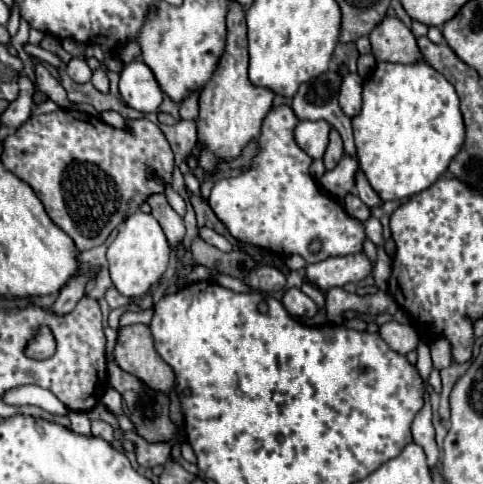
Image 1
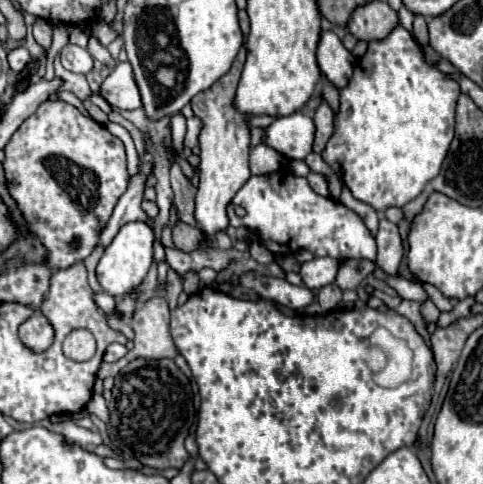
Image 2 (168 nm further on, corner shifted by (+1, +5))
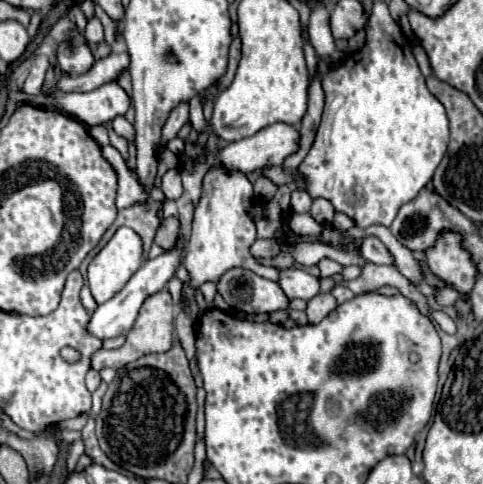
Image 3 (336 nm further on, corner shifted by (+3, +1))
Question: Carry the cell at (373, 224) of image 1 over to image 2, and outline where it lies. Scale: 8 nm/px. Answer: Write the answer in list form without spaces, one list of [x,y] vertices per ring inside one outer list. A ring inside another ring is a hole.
[[[384,216],[380,218],[380,226],[378,226],[378,232],[376,232],[376,244],[378,244],[376,264],[386,274],[396,276],[404,248],[402,248],[402,238],[398,234],[398,228],[392,222],[388,222]]]

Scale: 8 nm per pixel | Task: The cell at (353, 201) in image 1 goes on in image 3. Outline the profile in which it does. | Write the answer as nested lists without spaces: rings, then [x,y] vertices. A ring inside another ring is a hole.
[[[368,236],[368,238],[364,238],[360,252],[362,252],[362,256],[364,256],[368,262],[394,266],[394,256],[388,252],[388,248],[386,248],[376,236]]]

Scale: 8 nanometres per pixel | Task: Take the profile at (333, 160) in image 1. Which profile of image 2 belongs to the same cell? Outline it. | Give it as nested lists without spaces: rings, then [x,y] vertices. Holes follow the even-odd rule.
[[[322,102],[322,106],[318,106],[318,110],[314,114],[314,124],[316,124],[314,152],[322,154],[322,150],[326,148],[326,142],[334,134],[334,114],[326,102]]]

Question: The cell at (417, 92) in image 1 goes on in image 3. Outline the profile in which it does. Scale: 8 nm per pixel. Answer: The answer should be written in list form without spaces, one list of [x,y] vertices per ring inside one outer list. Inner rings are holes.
[[[374,2],[374,8],[372,8],[372,14],[370,14],[370,22],[368,22],[368,30],[366,30],[366,44],[356,50],[356,52],[350,52],[344,60],[340,60],[338,64],[334,64],[322,78],[322,90],[326,94],[326,106],[324,106],[324,114],[322,114],[322,122],[316,130],[316,138],[314,138],[314,144],[308,152],[308,156],[302,160],[302,164],[298,166],[298,172],[302,174],[304,178],[304,186],[302,190],[306,190],[310,194],[312,200],[316,198],[326,198],[332,202],[334,210],[340,212],[340,214],[346,214],[350,220],[354,220],[354,224],[358,228],[368,228],[368,226],[374,226],[374,224],[382,224],[382,226],[390,226],[392,220],[396,218],[398,210],[402,204],[410,202],[434,176],[434,170],[438,168],[440,160],[444,158],[446,154],[446,146],[448,146],[448,116],[446,116],[446,110],[444,106],[430,94],[430,90],[426,88],[426,80],[412,56],[412,50],[410,50],[410,44],[406,42],[406,38],[402,36],[402,30],[398,26],[398,22],[390,16],[388,12],[388,6],[386,2]]]

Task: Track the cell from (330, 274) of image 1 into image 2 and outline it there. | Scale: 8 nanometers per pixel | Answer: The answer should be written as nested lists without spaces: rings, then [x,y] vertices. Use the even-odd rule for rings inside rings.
[[[326,256],[326,258],[314,258],[310,262],[304,262],[300,266],[300,276],[306,288],[320,290],[322,286],[336,282],[338,270],[340,270],[340,260]]]

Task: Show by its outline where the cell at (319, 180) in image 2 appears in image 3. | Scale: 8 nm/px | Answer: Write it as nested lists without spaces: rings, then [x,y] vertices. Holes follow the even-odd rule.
[[[294,190],[292,192],[292,200],[290,200],[290,212],[292,214],[308,212],[310,206],[312,206],[312,198],[308,198],[308,194],[304,194],[304,190]]]

